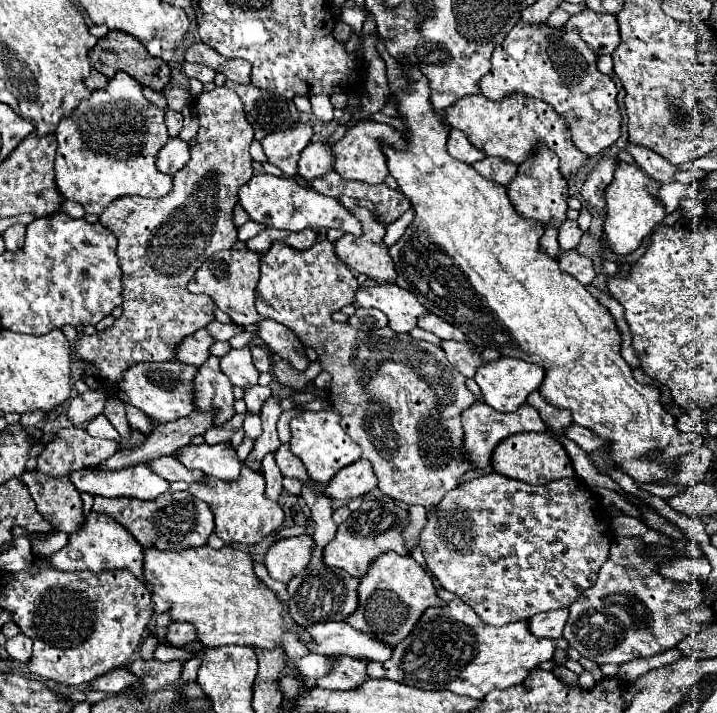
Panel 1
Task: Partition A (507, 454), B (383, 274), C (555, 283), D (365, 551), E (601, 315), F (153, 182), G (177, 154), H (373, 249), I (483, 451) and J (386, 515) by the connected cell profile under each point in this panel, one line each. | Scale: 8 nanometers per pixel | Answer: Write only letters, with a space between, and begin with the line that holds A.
A
B H
C E
D J
F
G
I

